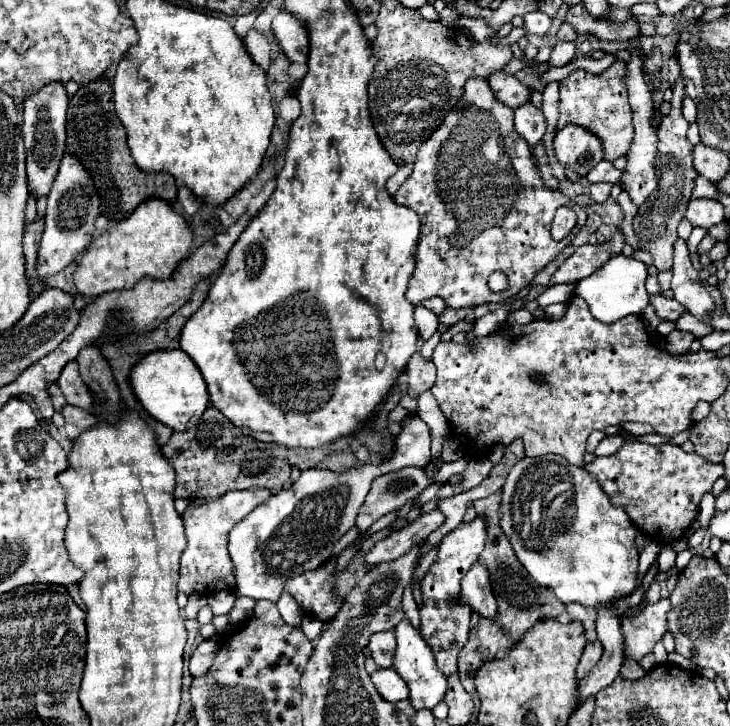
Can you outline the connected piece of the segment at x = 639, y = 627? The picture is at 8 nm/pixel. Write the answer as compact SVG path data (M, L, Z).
M661 598L659 602L645 606L629 608L623 614L621 630L625 636L625 659L639 661L649 654L655 646L655 642L661 640L663 632L667 630L667 612L671 604L667 598Z

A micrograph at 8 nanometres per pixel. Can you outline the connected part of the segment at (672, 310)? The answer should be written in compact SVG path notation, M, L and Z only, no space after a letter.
M649 294L649 304L655 308L655 312L661 320L675 322L683 312L687 312L681 308L681 304L675 298L665 298L661 294Z

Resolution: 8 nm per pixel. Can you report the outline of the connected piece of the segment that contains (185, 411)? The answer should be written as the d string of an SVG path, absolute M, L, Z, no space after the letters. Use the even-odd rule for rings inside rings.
M159 350L147 354L131 370L131 386L143 408L159 422L173 430L187 430L197 424L209 406L209 392L199 368L183 350Z

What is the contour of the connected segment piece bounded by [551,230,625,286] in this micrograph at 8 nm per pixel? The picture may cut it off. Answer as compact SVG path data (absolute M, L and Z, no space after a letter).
M617 230L609 242L595 244L595 246L587 244L587 246L577 248L573 252L573 256L569 256L557 268L557 272L551 276L551 286L555 286L555 284L575 284L577 280L593 274L599 266L603 266L603 262L607 262L609 256L621 254L623 244L625 244L625 234L621 230Z

